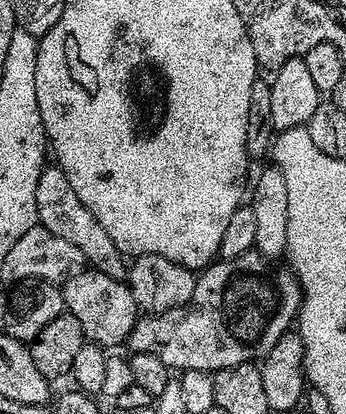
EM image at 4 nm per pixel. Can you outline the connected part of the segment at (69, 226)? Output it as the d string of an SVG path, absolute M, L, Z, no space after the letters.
M48 166L41 172L38 178L38 190L34 190L34 202L39 227L50 230L50 234L58 234L58 238L66 238L66 242L72 243L73 246L78 246L85 261L95 271L115 280L127 281L128 264L125 253L120 252L118 246L114 246L114 242L110 242L110 234L106 234L102 222L98 222L98 218L94 218L94 214L90 214L90 210L82 206L78 194L70 190L70 182L66 182L66 174L61 168Z

